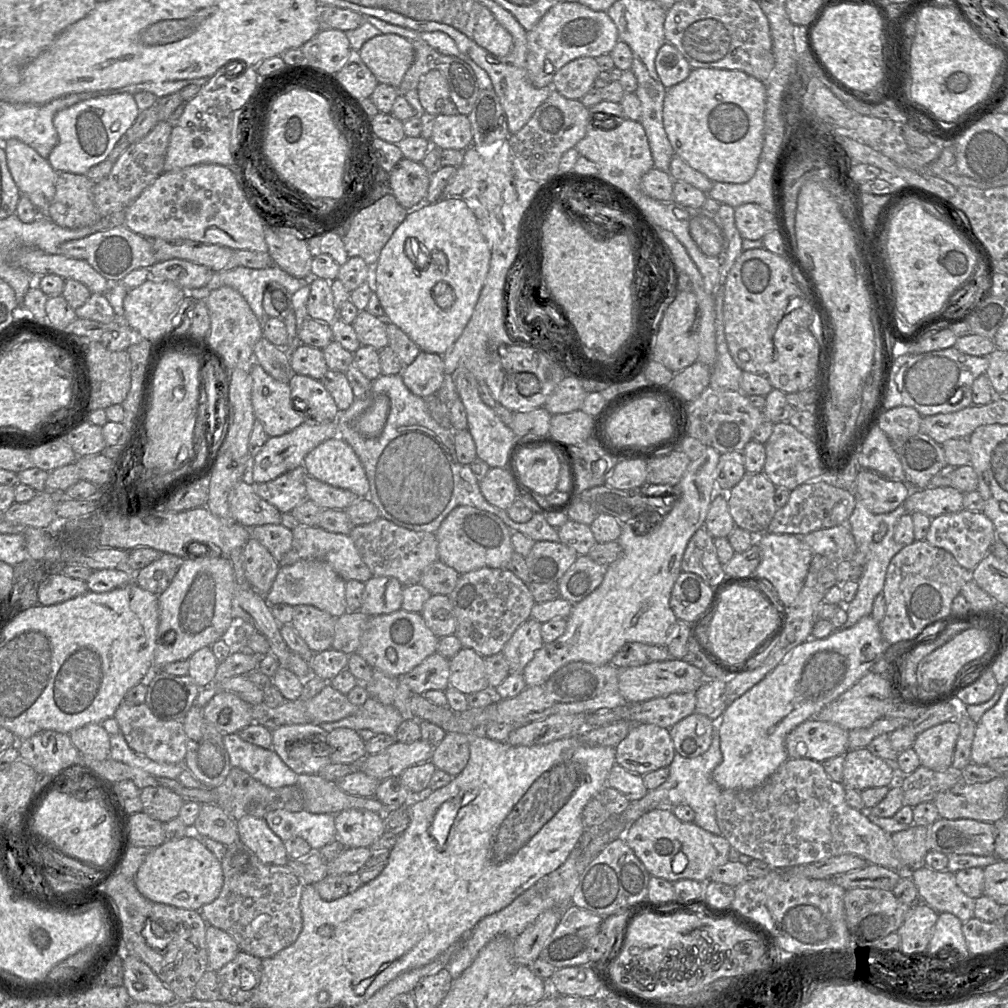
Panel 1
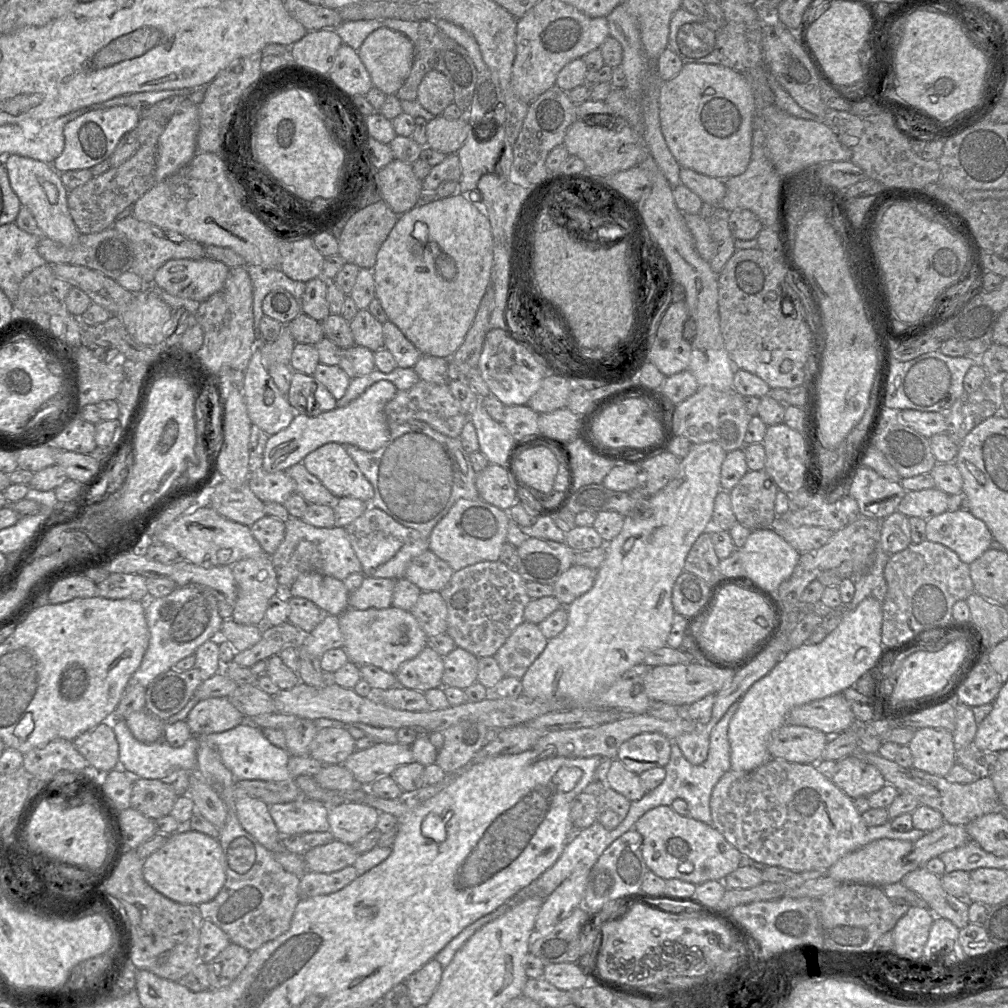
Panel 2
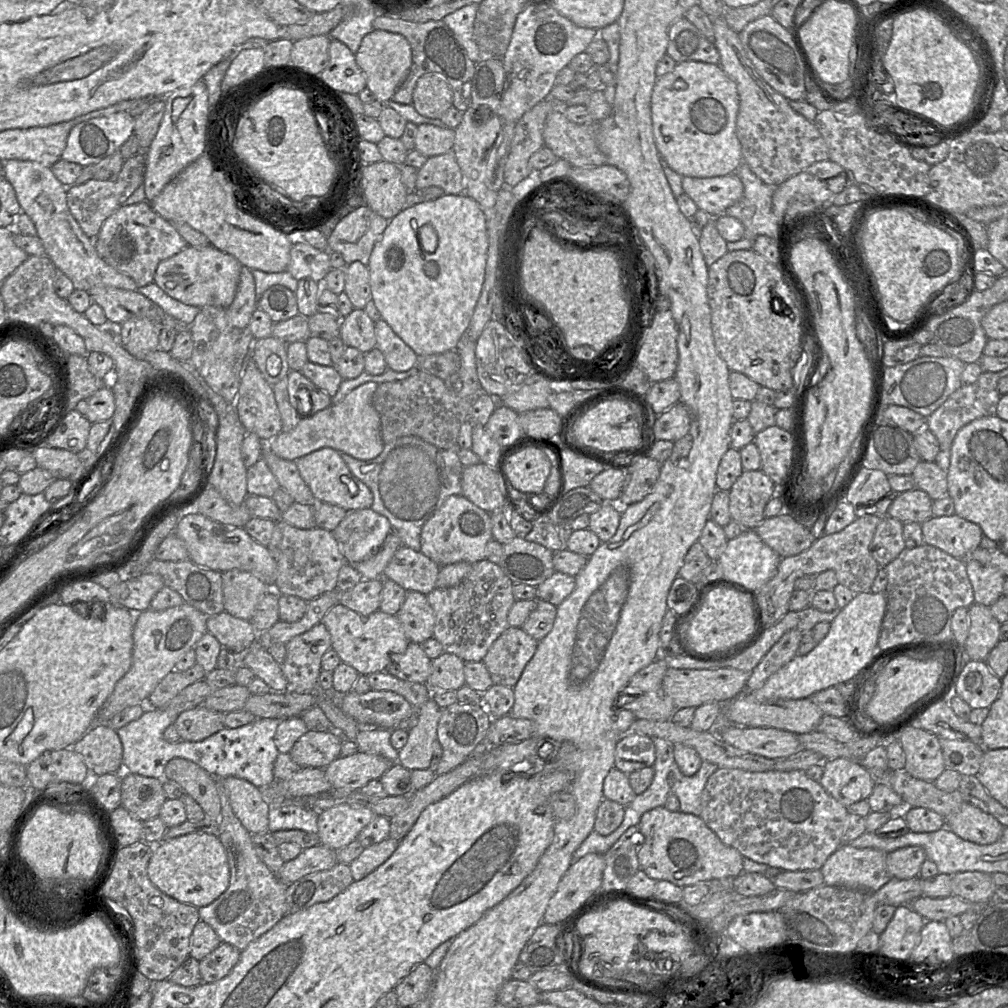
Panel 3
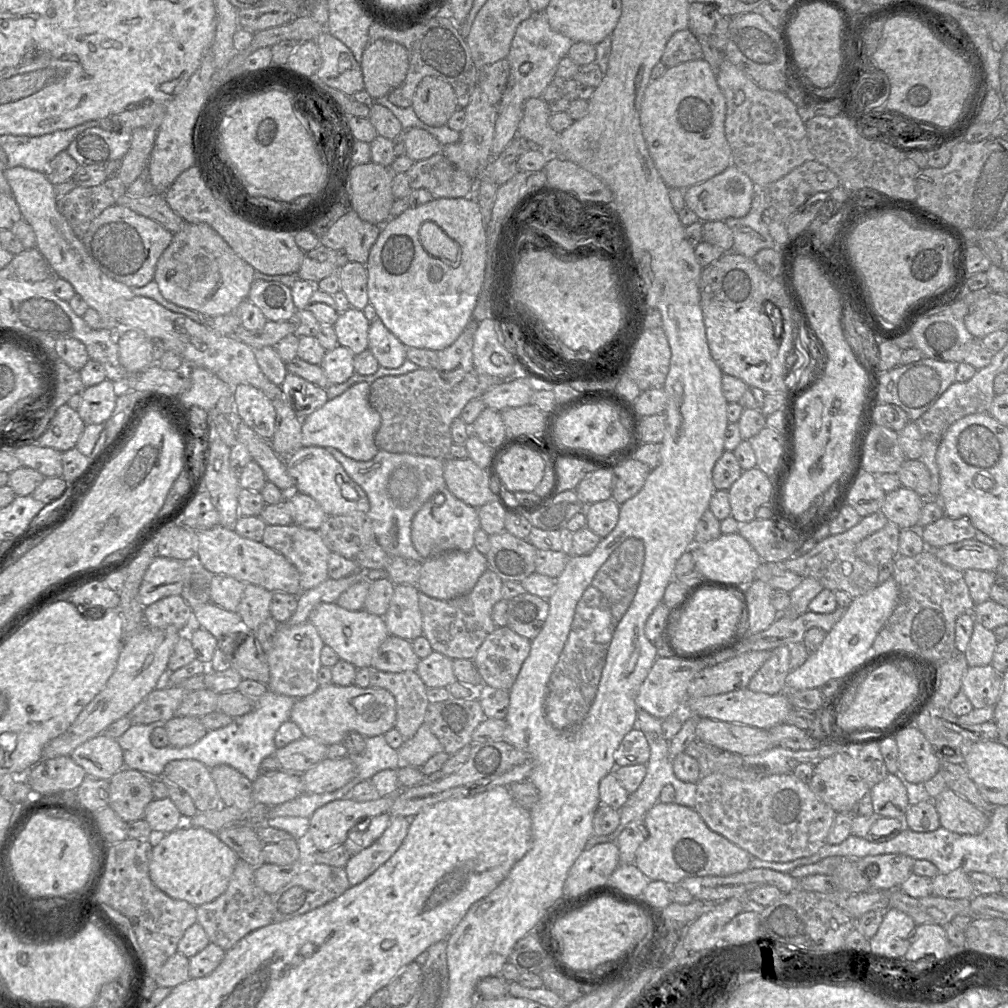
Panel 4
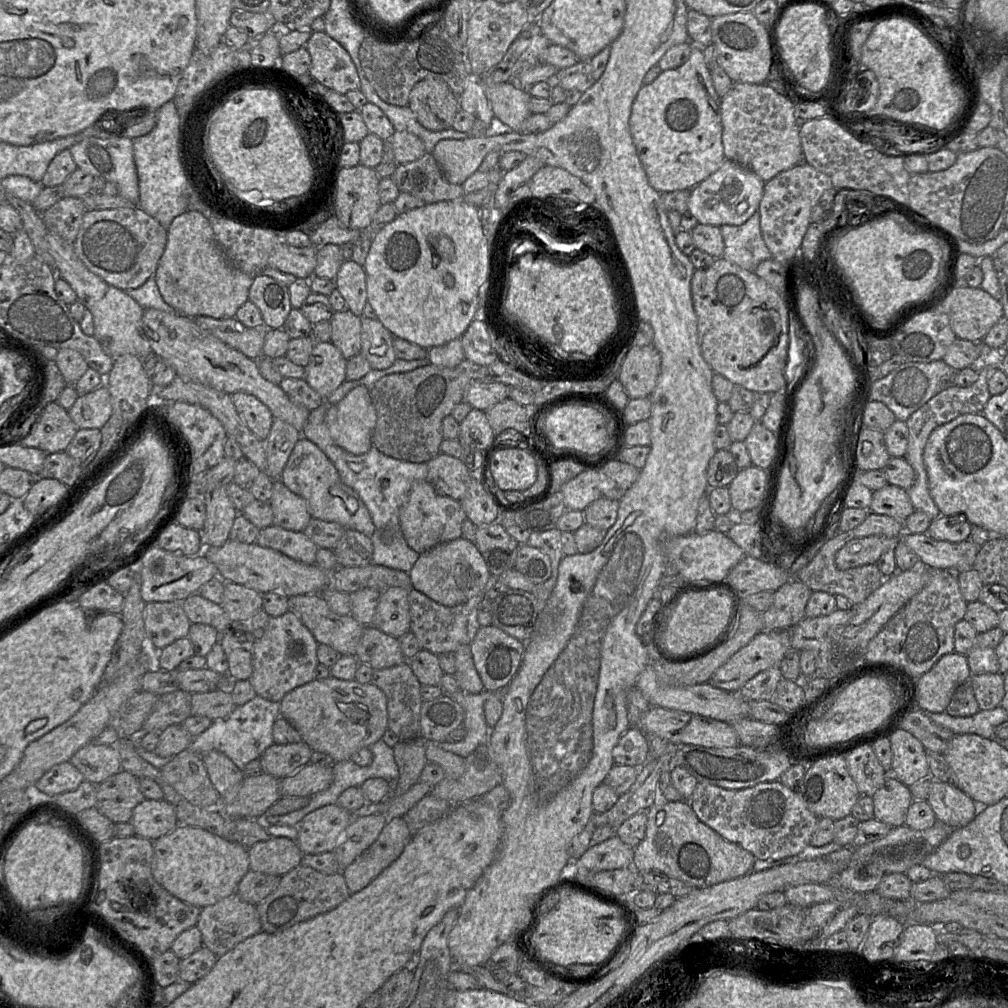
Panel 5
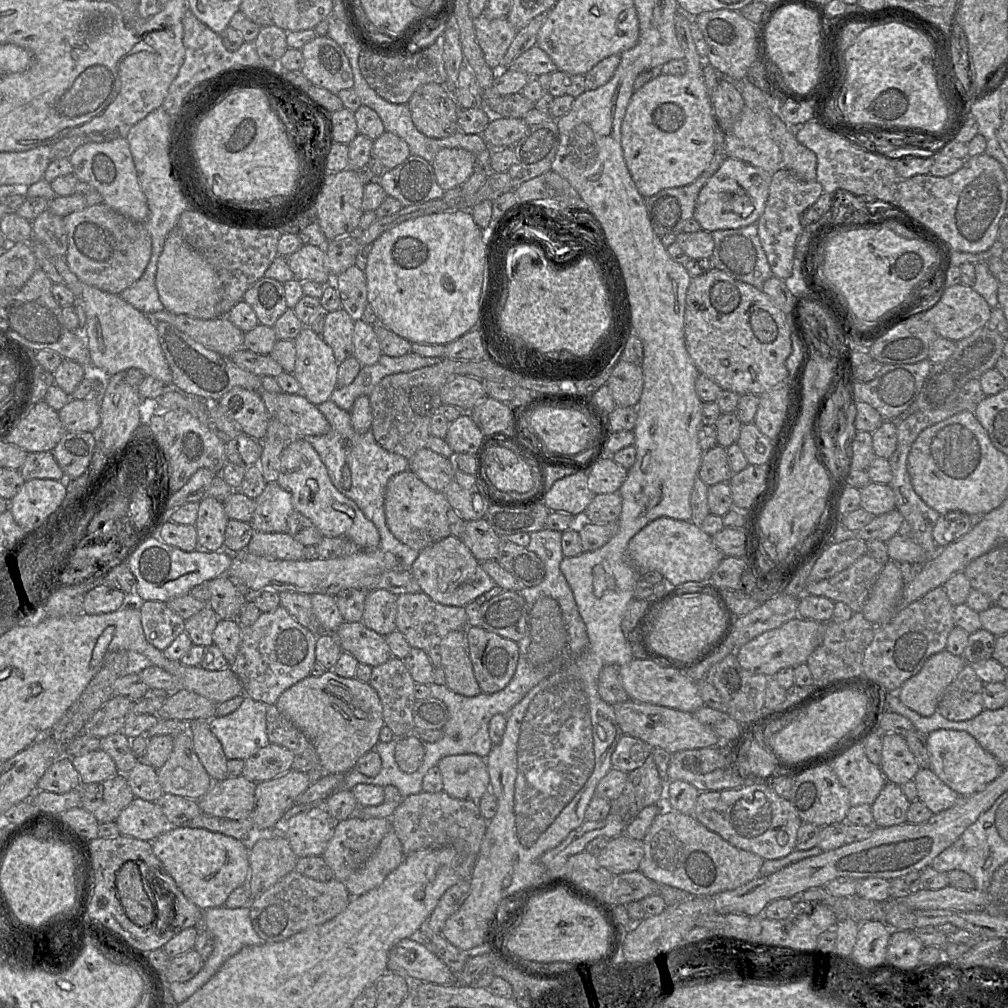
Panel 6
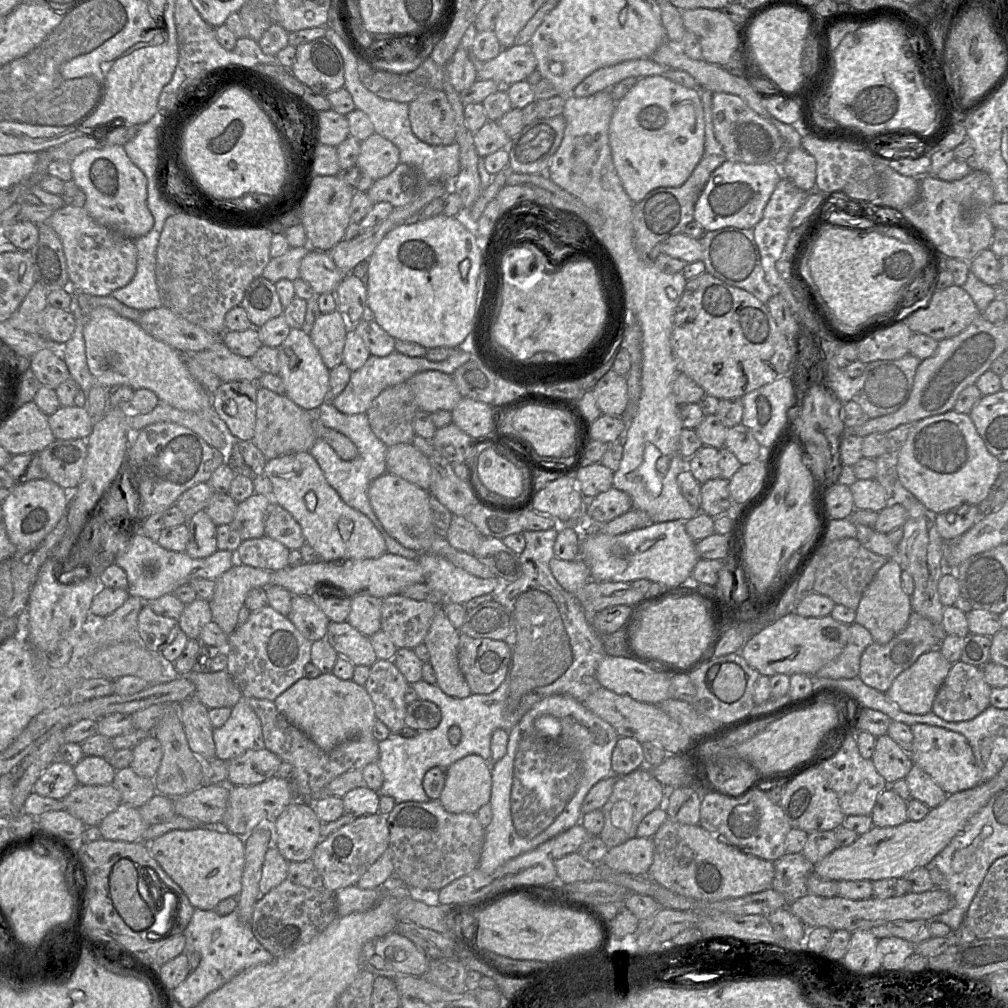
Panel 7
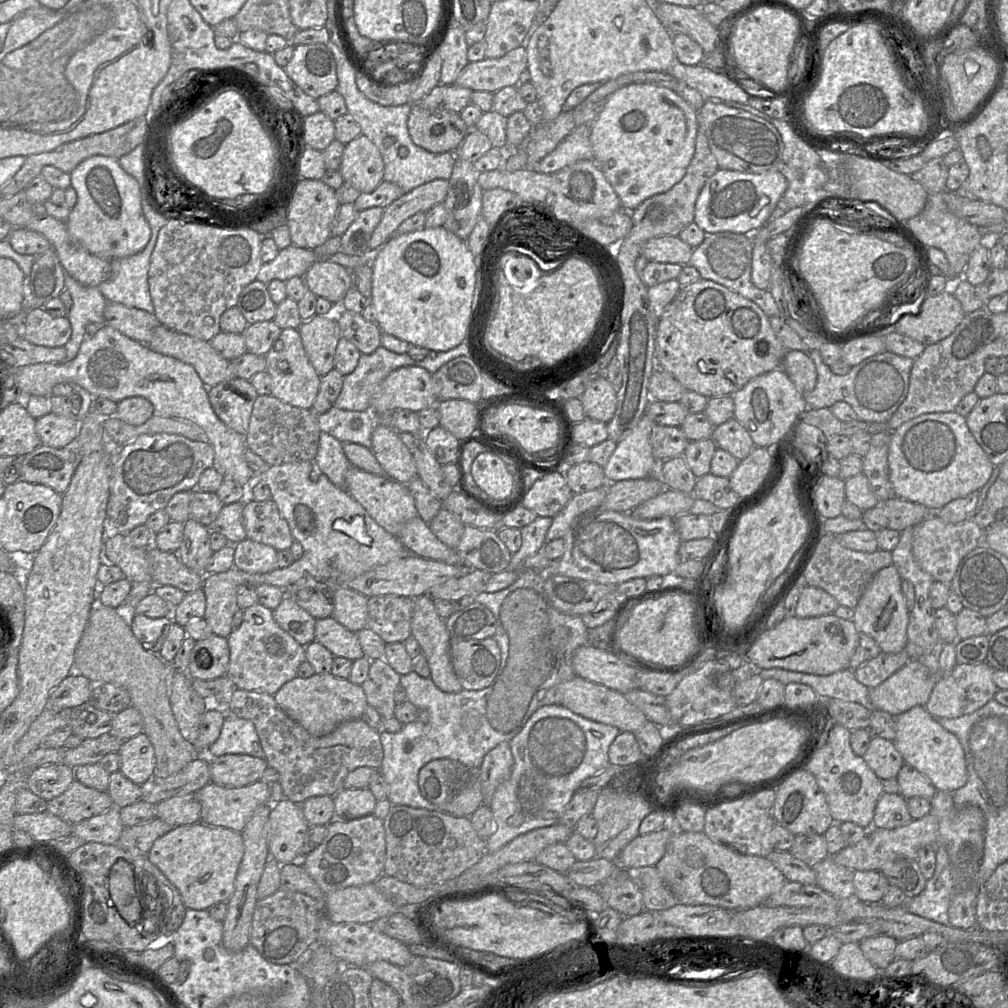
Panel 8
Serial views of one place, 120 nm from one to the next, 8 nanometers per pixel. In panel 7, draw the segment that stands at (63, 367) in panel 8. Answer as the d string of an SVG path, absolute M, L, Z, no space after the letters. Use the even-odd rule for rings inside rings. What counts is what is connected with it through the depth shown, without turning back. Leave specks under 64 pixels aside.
M99 306L92 309L90 312L90 317L88 322L84 326L83 330L83 336L85 340L85 352L86 352L86 358L87 358L87 364L90 369L91 374L94 376L95 381L103 386L112 386L112 385L128 385L132 387L134 390L138 389L149 389L153 391L159 398L160 402L164 402L166 404L169 404L170 406L185 410L185 411L191 411L196 413L206 413L209 411L209 409L212 409L211 405L211 396L212 394L209 394L191 375L188 368L184 364L182 357L180 355L180 352L170 347L168 344L166 344L163 341L160 341L150 334L148 334L136 321L133 321L131 319L125 318L120 316L118 313L116 313L114 310L105 307L105 306Z

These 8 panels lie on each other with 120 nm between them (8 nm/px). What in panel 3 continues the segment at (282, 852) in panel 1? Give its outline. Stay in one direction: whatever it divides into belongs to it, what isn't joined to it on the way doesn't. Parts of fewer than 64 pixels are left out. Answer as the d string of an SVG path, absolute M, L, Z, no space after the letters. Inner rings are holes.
M233 776L221 779L230 805L241 824L251 833L268 831L270 803L259 789L247 780Z

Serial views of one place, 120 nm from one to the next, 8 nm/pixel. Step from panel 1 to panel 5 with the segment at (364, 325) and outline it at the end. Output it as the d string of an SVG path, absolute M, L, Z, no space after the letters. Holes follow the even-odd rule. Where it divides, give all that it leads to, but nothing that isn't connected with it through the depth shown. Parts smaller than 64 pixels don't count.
M351 310L335 311L329 320L331 340L348 360L361 351L361 317Z

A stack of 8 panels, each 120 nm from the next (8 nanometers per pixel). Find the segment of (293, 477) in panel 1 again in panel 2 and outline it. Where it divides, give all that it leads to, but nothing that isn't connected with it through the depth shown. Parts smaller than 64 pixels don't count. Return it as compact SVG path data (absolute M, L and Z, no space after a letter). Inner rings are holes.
M257 467L250 473L248 485L255 496L264 503L283 504L295 493L295 483L285 471L269 473L262 467Z

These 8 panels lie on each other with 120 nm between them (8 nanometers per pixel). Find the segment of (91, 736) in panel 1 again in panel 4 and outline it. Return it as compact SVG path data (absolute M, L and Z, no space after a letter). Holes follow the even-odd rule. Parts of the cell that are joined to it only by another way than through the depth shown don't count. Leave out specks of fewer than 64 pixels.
M100 734L78 746L70 755L86 774L110 780L123 769L124 755L117 739Z

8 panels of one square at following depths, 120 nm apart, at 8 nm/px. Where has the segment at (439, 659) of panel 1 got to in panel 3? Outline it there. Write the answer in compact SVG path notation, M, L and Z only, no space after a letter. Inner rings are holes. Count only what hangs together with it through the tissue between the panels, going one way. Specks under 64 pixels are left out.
M410 641L405 652L390 656L386 671L406 681L427 684L431 674L431 661L421 644Z

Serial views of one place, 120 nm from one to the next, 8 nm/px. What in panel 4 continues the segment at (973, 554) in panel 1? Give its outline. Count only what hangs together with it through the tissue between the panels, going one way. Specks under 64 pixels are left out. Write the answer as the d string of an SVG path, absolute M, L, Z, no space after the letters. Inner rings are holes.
M946 515L919 531L927 548L939 548L963 540L974 539L976 534L976 528L969 518L955 519Z

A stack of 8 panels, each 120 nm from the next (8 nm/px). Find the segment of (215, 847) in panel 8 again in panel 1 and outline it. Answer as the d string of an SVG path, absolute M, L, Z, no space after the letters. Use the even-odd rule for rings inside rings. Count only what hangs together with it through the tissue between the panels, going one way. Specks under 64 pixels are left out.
M192 831L178 840L166 840L153 848L139 867L134 884L147 899L180 909L199 911L203 905L213 902L223 887L223 869L221 861L207 849L204 842Z

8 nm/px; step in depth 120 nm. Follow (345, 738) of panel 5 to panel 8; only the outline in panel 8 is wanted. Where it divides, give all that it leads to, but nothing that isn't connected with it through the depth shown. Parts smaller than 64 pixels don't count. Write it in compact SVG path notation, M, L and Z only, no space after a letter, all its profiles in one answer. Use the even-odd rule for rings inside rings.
M314 674L308 678L295 677L285 683L274 695L278 706L295 722L313 736L321 737L331 733L339 724L362 717L368 706L361 687L328 674Z

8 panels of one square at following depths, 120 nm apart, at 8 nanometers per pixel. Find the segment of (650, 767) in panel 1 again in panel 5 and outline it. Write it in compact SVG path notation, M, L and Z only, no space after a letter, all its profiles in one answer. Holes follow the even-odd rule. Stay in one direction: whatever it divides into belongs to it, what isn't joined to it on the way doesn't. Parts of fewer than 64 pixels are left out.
M630 727L613 748L612 756L617 765L642 767L649 759L648 737L642 730Z

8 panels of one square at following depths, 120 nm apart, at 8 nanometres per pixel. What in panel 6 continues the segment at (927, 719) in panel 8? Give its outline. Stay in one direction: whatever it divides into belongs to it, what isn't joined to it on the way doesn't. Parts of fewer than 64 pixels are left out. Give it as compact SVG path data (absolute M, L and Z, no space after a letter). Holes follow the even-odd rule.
M939 729L927 734L930 753L930 769L960 796L968 796L982 790L995 780L1003 766L968 732Z

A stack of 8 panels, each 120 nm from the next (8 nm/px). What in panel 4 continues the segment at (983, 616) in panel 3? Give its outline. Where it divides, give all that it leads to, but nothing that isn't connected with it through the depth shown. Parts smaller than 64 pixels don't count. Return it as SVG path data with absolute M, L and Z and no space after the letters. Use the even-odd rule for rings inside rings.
M975 621L970 642L963 656L969 667L990 665L998 641L993 630Z

